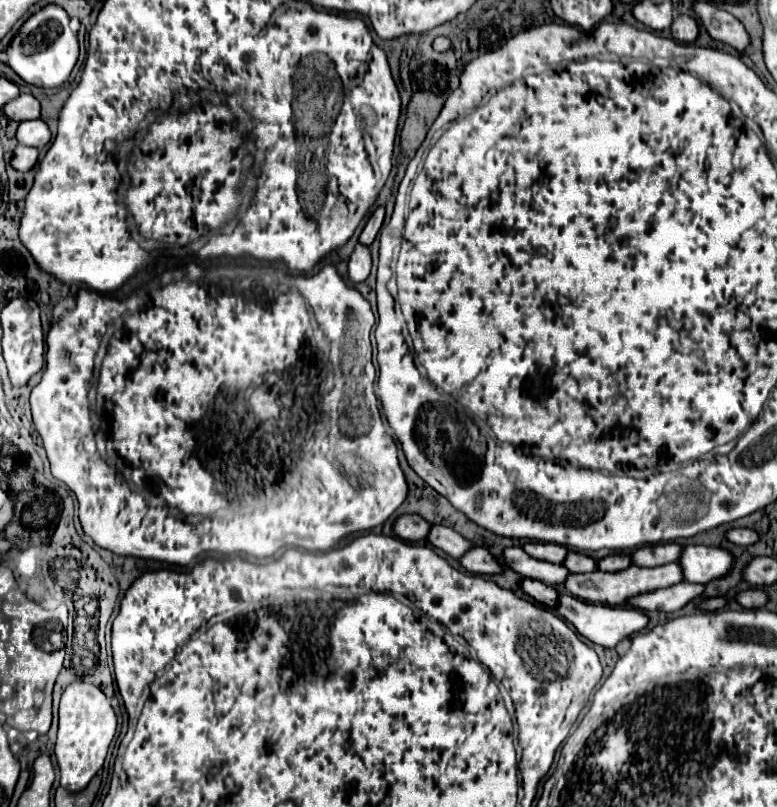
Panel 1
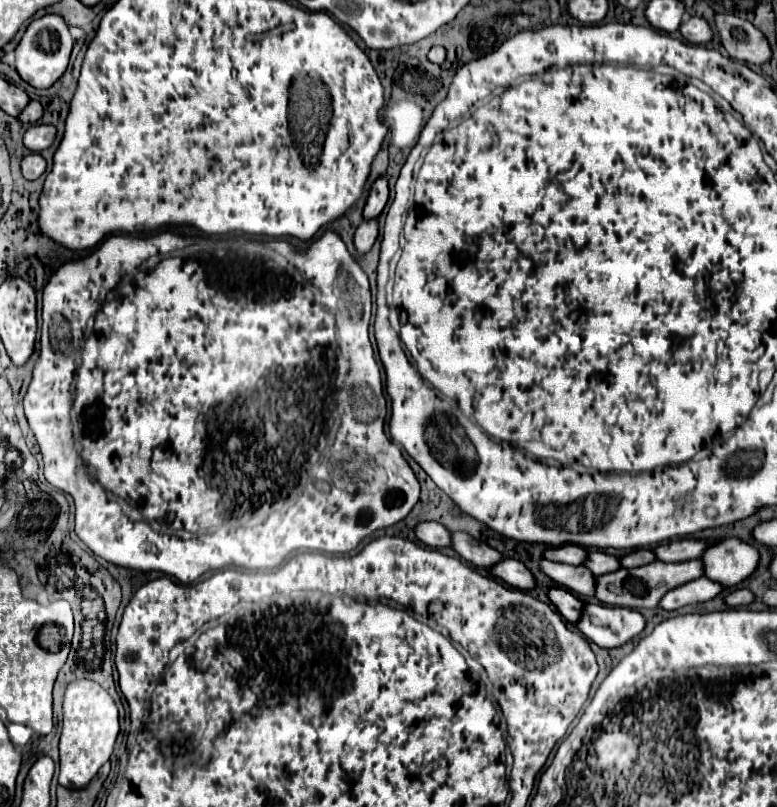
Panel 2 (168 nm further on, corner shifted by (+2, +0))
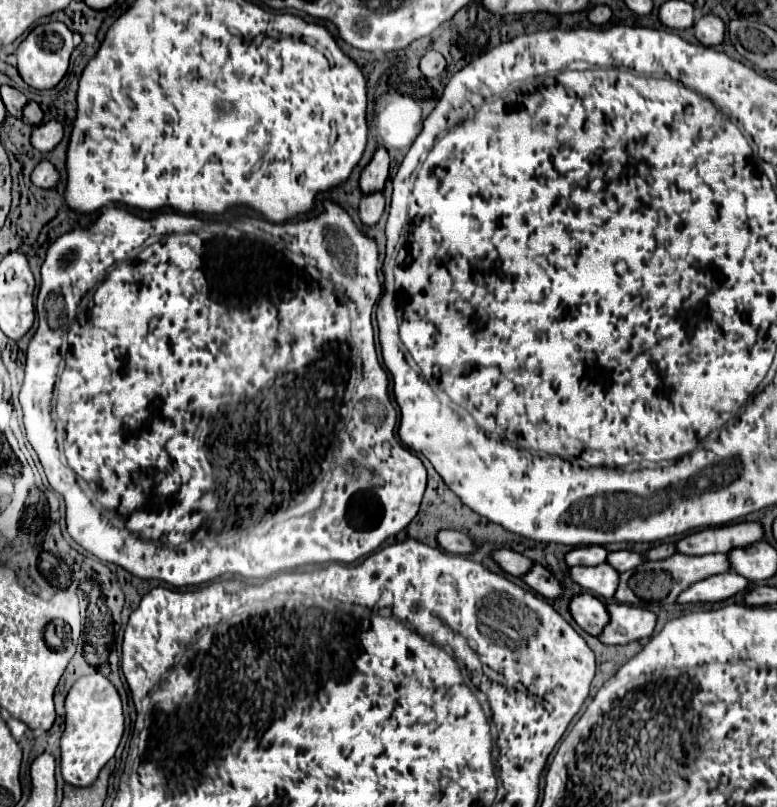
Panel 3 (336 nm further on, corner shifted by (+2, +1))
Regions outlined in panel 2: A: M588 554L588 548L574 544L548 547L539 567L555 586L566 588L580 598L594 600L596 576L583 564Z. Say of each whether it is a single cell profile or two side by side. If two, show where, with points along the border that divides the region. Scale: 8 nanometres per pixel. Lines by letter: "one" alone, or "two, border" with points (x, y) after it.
A: two, border (543, 558), (568, 564), (582, 564)

